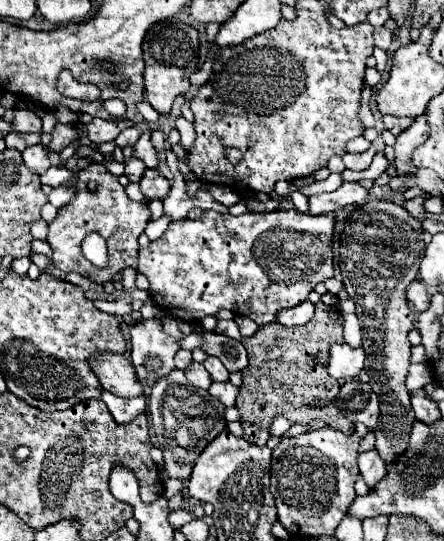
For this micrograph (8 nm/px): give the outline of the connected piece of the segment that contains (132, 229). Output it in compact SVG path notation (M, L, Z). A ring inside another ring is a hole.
M94 163L88 169L82 169L78 173L78 195L72 199L72 203L62 207L58 211L56 219L48 225L48 239L46 241L52 247L52 263L58 269L62 269L64 273L76 271L80 275L88 275L96 283L106 283L120 269L136 267L136 263L138 263L138 237L144 233L144 227L146 227L148 221L150 221L148 205L132 201L126 195L124 187L120 185L118 177L112 175L110 171L106 171L102 165ZM90 181L96 183L96 191L88 189ZM92 231L98 231L108 243L108 259L110 259L110 263L108 263L106 271L104 269L96 269L94 265L90 265L86 261L86 257L82 257L82 253L80 253L82 239Z

